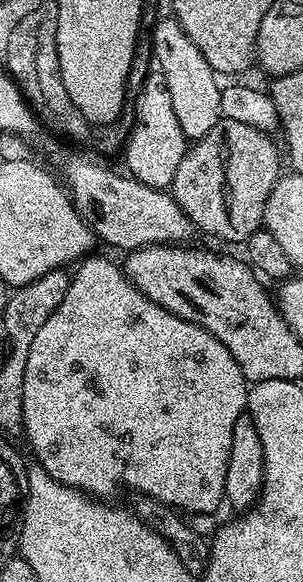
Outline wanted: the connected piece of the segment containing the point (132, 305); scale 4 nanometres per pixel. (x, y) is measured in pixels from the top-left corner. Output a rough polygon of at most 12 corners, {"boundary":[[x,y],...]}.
{"boundary":[[82,259],[23,374],[36,463],[174,509],[225,495],[250,385]]}

